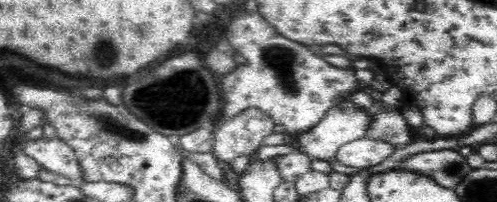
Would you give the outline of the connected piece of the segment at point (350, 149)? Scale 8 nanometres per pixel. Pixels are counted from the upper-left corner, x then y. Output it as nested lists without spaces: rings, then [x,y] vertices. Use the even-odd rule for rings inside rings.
[[[365,136],[340,146],[334,159],[343,166],[367,168],[389,158],[395,149],[394,144]]]

